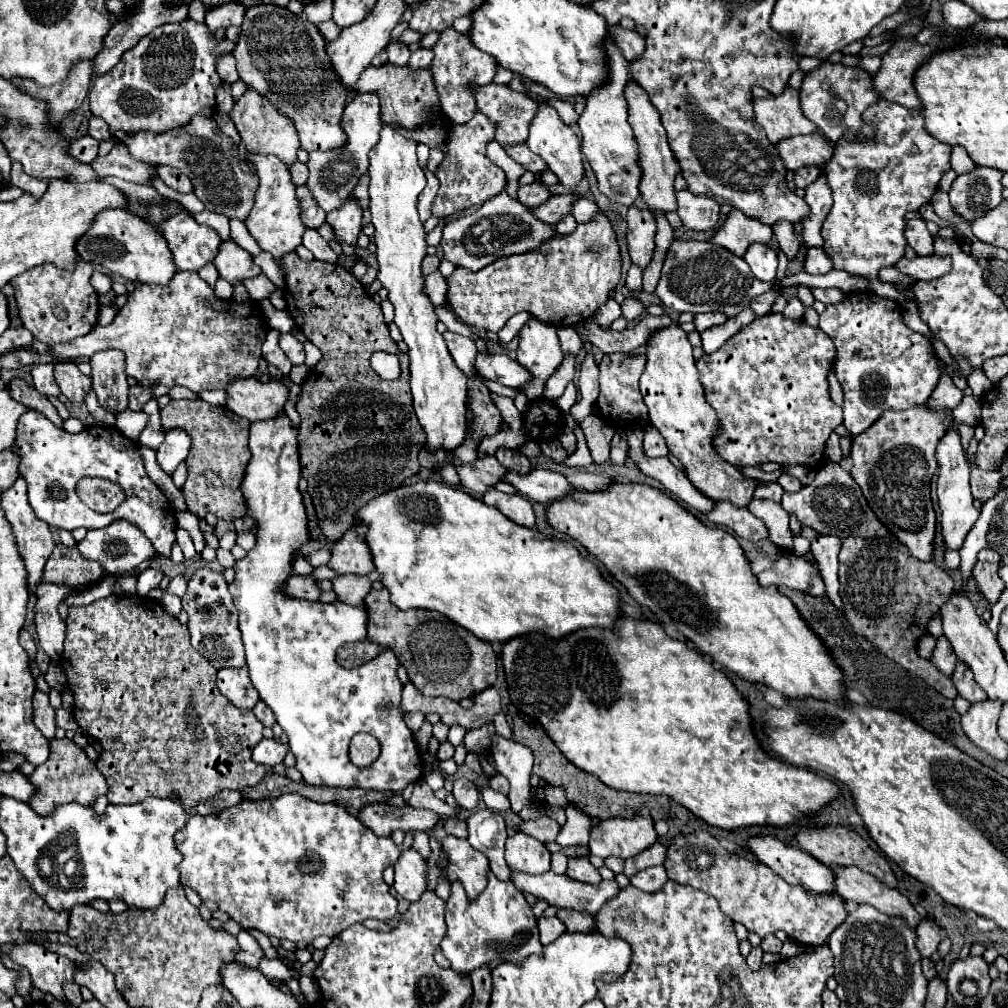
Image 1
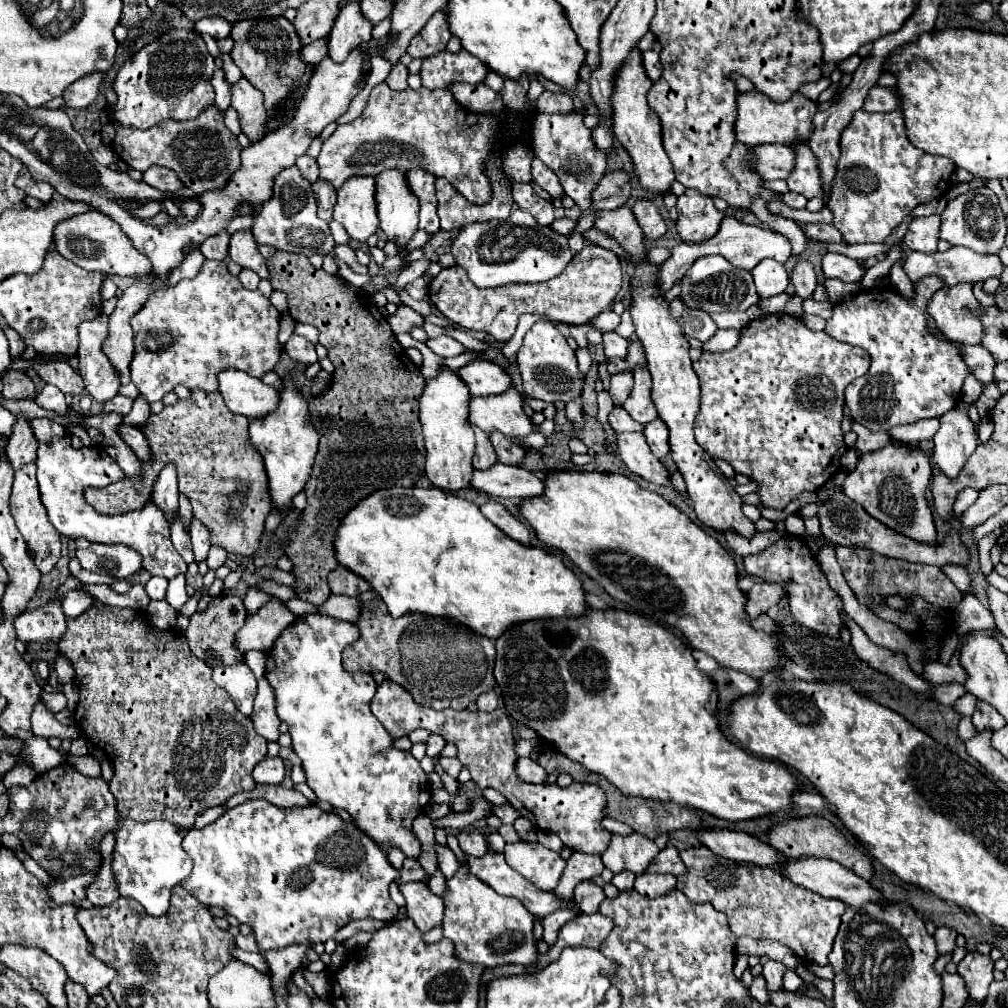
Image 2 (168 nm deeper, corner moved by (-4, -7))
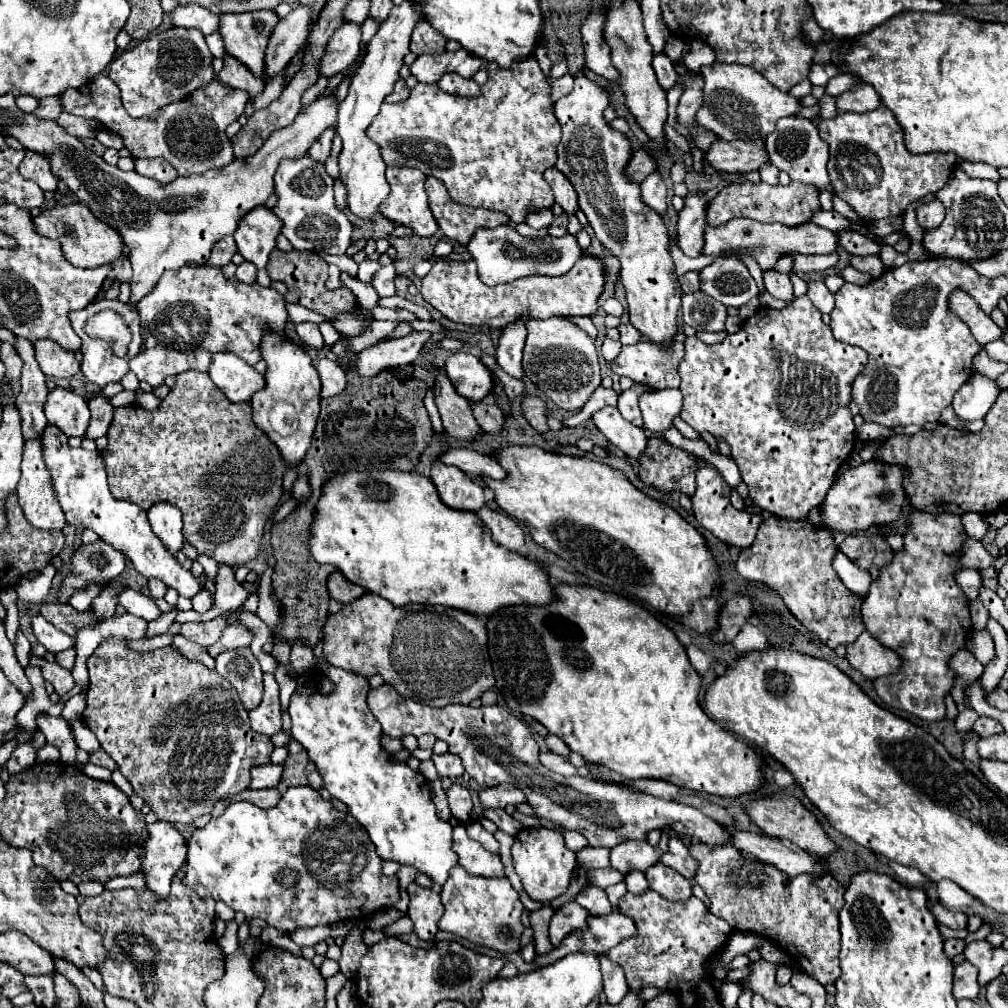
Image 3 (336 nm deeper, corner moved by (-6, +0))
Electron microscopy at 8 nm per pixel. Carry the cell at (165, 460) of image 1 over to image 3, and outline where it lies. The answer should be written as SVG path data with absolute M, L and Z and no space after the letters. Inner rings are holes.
M157 503L147 511L147 515L153 533L163 541L163 545L167 547L167 551L171 551L171 555L177 555L183 547L181 511L171 503Z

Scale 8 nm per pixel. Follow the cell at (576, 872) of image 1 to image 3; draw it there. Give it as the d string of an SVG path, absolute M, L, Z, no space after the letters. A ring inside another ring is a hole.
M587 887L583 889L579 895L577 895L577 903L589 911L589 915L593 917L601 917L601 915L607 915L613 911L607 895L603 889L599 887Z

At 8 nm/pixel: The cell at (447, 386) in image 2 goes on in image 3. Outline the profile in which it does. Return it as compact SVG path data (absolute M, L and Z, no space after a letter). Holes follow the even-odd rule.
M435 461L431 467L431 481L435 483L441 501L451 509L477 513L479 507L485 505L483 487L457 467L447 467Z

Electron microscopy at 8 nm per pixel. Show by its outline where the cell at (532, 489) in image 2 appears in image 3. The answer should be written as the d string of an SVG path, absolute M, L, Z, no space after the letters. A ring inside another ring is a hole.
M447 449L439 457L439 461L445 465L459 467L463 473L471 473L477 477L489 475L493 479L505 479L505 471L497 461L493 461L491 457L487 457L483 453L477 453L473 449Z

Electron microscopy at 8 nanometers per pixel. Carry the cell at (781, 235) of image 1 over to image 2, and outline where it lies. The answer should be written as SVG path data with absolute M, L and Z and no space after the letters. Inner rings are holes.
M797 258L795 266L791 268L791 282L795 286L795 294L801 296L801 298L811 298L815 286L817 286L817 278L815 278L815 272L813 272L813 266L803 260L803 258Z

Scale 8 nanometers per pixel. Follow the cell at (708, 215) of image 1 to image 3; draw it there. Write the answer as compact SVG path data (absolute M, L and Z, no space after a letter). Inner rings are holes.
M693 193L685 199L685 207L679 211L677 221L677 247L687 257L699 257L703 249L703 229L705 229L705 209L711 193Z

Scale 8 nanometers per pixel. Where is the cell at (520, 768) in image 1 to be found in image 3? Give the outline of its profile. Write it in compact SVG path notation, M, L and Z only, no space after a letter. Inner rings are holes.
M541 753L541 763L547 769L551 769L551 771L563 775L563 777L571 777L571 775L577 773L577 769L569 763L567 757L561 757L561 755L555 755L555 753Z

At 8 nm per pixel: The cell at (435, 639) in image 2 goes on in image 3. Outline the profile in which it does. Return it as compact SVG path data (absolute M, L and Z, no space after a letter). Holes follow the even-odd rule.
M365 593L353 603L341 607L337 615L333 617L329 615L323 631L325 631L323 655L331 665L359 673L363 677L373 677L379 673L385 679L385 683L393 685L399 691L399 695L419 701L423 705L431 707L443 707L451 703L469 705L473 699L479 699L483 691L495 685L491 661L487 655L485 621L461 609L441 605L411 605L411 609L409 605L395 607L389 601L381 599L379 595Z

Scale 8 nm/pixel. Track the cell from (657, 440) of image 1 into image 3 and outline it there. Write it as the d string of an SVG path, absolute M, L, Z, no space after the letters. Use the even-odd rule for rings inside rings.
M679 389L647 391L639 397L643 423L655 435L659 435L663 429L673 425L673 417L681 411L681 405L683 405L683 397Z

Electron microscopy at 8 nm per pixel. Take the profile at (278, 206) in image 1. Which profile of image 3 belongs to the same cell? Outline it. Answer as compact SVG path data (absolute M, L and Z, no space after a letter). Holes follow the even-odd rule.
M303 155L299 159L283 159L275 175L275 193L279 201L275 213L283 221L283 235L295 249L307 249L315 253L343 255L351 245L351 221L337 207L333 197L333 179L327 175L323 163Z

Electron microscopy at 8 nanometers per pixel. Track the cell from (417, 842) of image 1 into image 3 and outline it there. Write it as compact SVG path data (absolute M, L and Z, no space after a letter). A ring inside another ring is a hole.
M401 865L399 873L397 873L397 879L399 879L399 885L401 885L403 889L407 889L407 885L415 881L415 875L417 875L417 871L413 871L413 869L409 867L409 865Z

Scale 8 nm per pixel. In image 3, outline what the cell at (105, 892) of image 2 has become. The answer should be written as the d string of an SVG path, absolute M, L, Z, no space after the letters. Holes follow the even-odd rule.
M83 881L81 885L79 885L79 891L81 891L81 895L83 897L93 897L93 895L99 895L99 893L103 893L103 883L99 883L99 881Z

